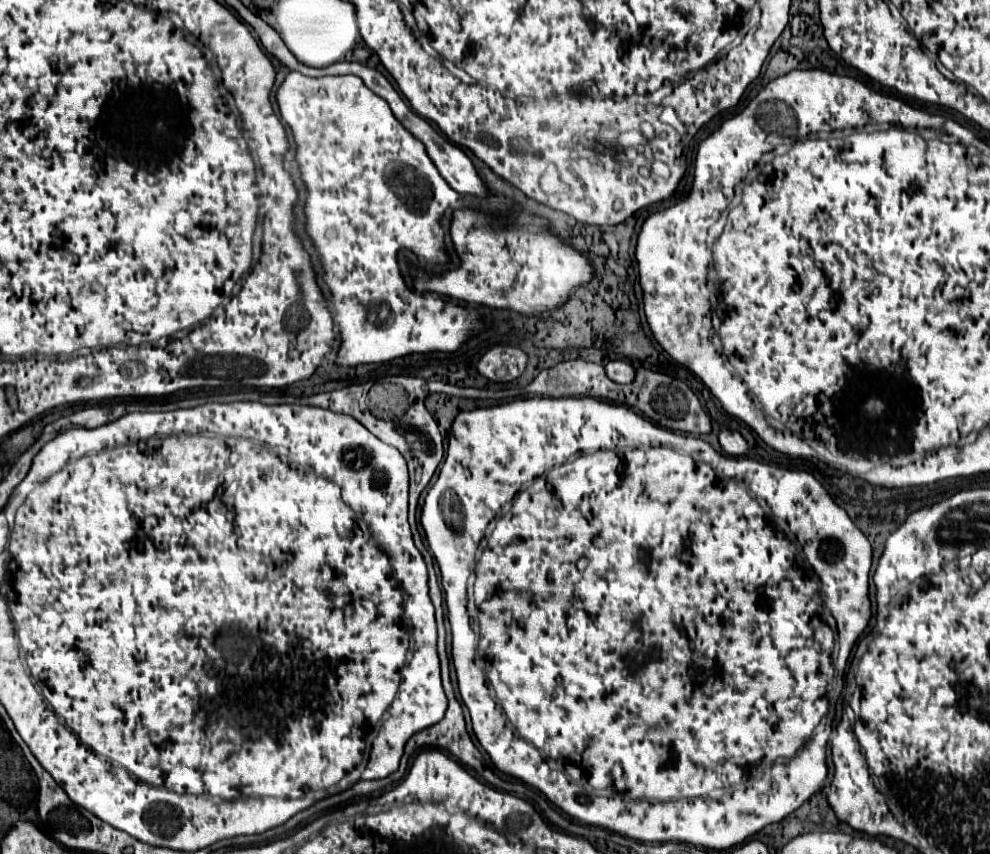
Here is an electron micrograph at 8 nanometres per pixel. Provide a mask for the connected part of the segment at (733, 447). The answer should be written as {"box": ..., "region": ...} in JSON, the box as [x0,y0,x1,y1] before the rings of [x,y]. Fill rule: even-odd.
{"box":[718,430,748,456],"region":[[[720,430],[718,434],[720,438],[720,446],[728,456],[742,456],[748,452],[748,444],[746,440],[738,434],[738,432],[730,432],[730,430]]]}

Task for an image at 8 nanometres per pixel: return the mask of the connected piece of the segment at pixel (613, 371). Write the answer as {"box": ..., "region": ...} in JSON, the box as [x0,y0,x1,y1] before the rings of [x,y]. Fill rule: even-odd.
{"box":[606,360,636,384],"region":[[[616,360],[616,362],[606,364],[606,374],[608,374],[608,378],[612,378],[618,384],[632,384],[636,370],[630,364]]]}

